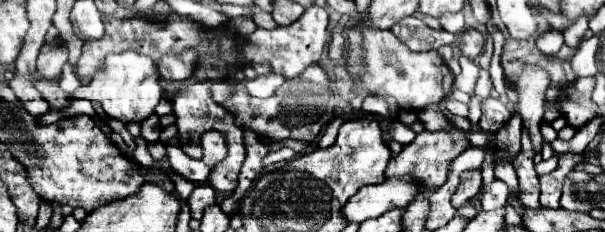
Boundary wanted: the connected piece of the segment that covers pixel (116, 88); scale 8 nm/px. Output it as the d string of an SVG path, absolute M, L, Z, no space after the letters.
M121 52L121 54L109 54L109 58L105 58L105 70L97 72L87 86L75 90L71 98L99 102L109 118L115 118L123 124L129 122L141 124L155 112L155 106L161 100L161 86L157 82L157 70L151 58L135 52Z

